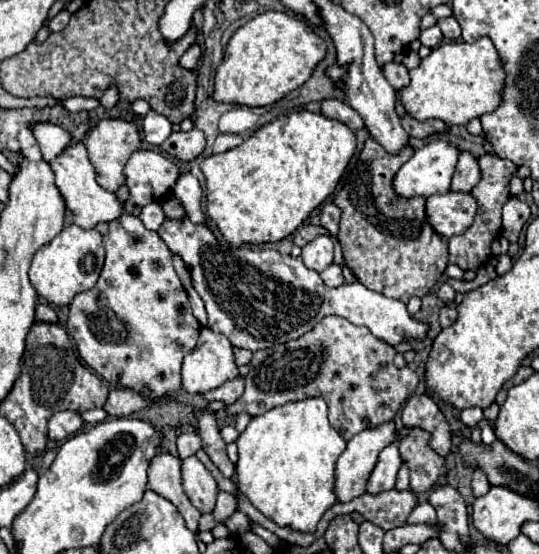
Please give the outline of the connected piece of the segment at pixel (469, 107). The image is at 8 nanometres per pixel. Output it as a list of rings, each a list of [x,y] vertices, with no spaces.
[[[481,37],[475,43],[445,43],[431,49],[419,67],[409,69],[409,79],[409,85],[397,91],[397,99],[413,119],[441,119],[449,125],[467,125],[501,103],[505,73],[495,45],[489,37]]]

